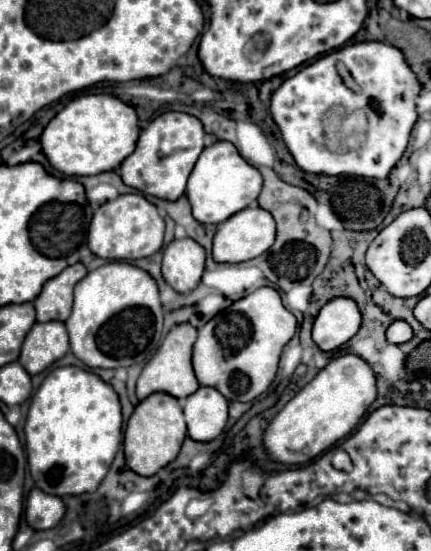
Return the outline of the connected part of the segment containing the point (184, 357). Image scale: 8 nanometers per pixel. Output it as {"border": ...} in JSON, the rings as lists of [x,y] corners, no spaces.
{"border":[[[189,322],[177,324],[169,330],[169,334],[165,336],[163,344],[159,346],[159,350],[155,352],[155,356],[143,366],[143,372],[137,380],[137,396],[139,400],[147,398],[153,392],[167,392],[175,398],[187,398],[189,394],[193,394],[195,390],[199,390],[199,382],[193,374],[193,366],[191,366],[191,350],[193,344],[197,340],[197,328],[191,326]]]}

